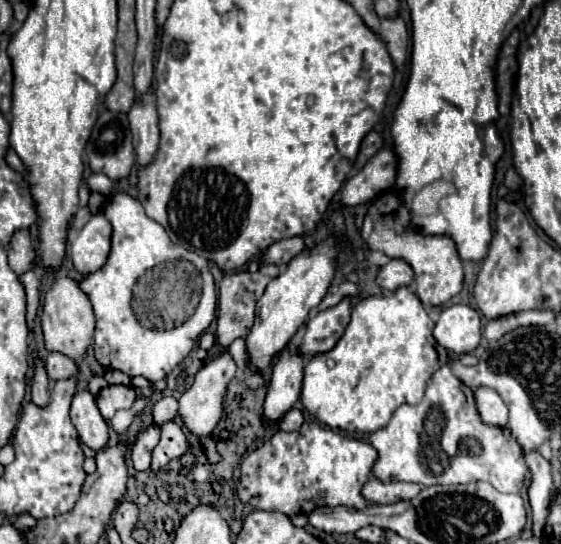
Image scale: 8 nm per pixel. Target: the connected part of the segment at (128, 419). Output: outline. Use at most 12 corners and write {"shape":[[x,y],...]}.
{"shape":[[138,397],[130,409],[117,411],[111,419],[113,429],[124,435],[146,399]]}

